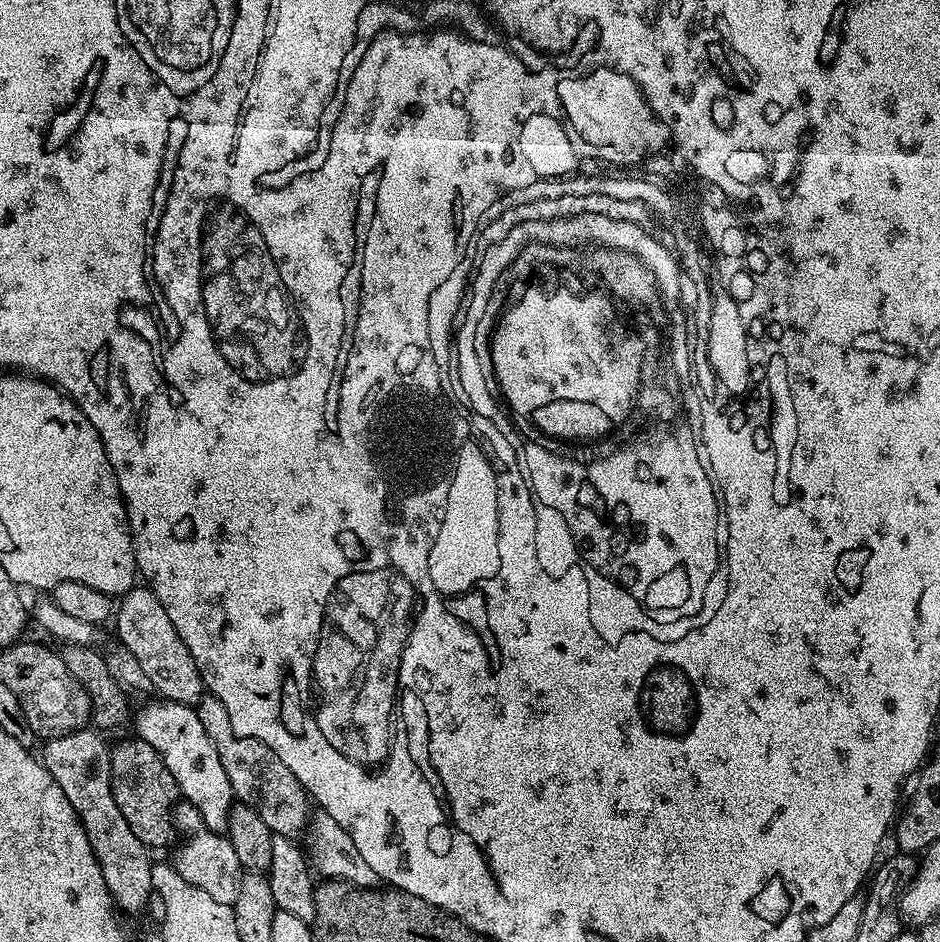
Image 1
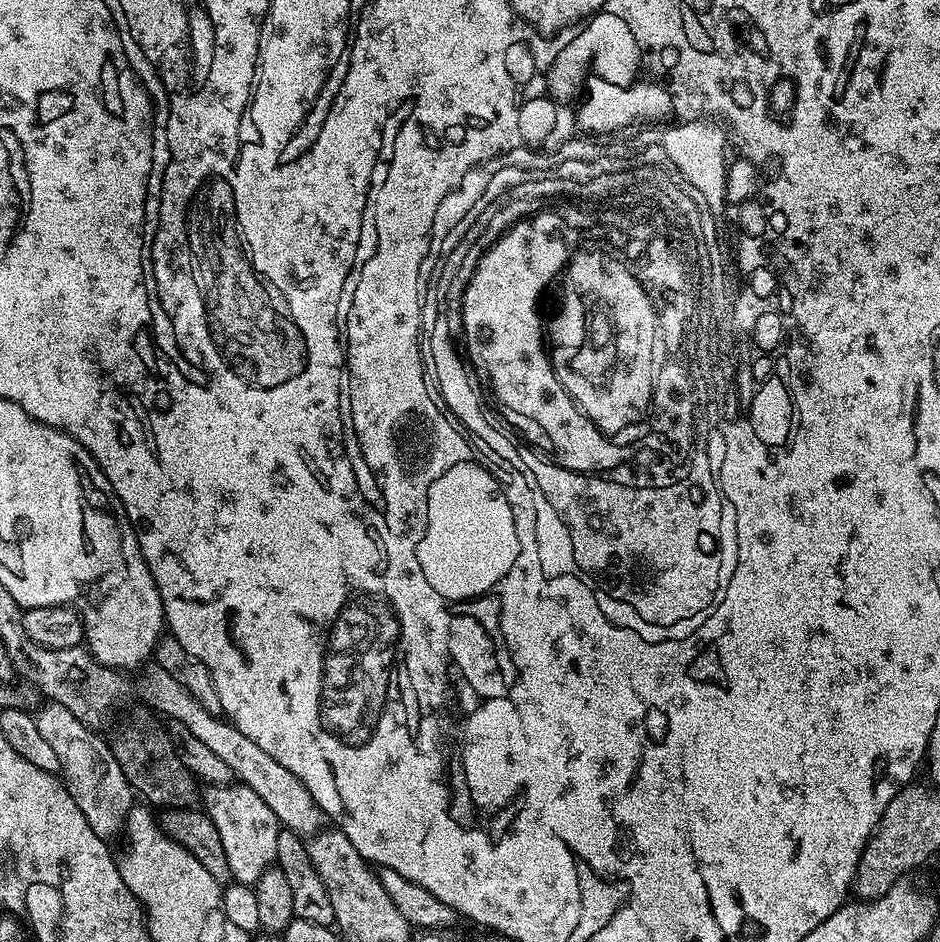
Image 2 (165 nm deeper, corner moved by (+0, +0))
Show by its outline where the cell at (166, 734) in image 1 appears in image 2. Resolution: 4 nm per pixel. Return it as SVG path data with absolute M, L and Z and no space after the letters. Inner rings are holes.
M239 782L212 786L207 791L203 793L202 804L206 815L217 827L233 877L239 883L255 886L260 876L276 864L278 834L282 831L282 826L274 810L270 810L270 806L266 806L266 802L262 802L262 798L254 794L254 790Z

